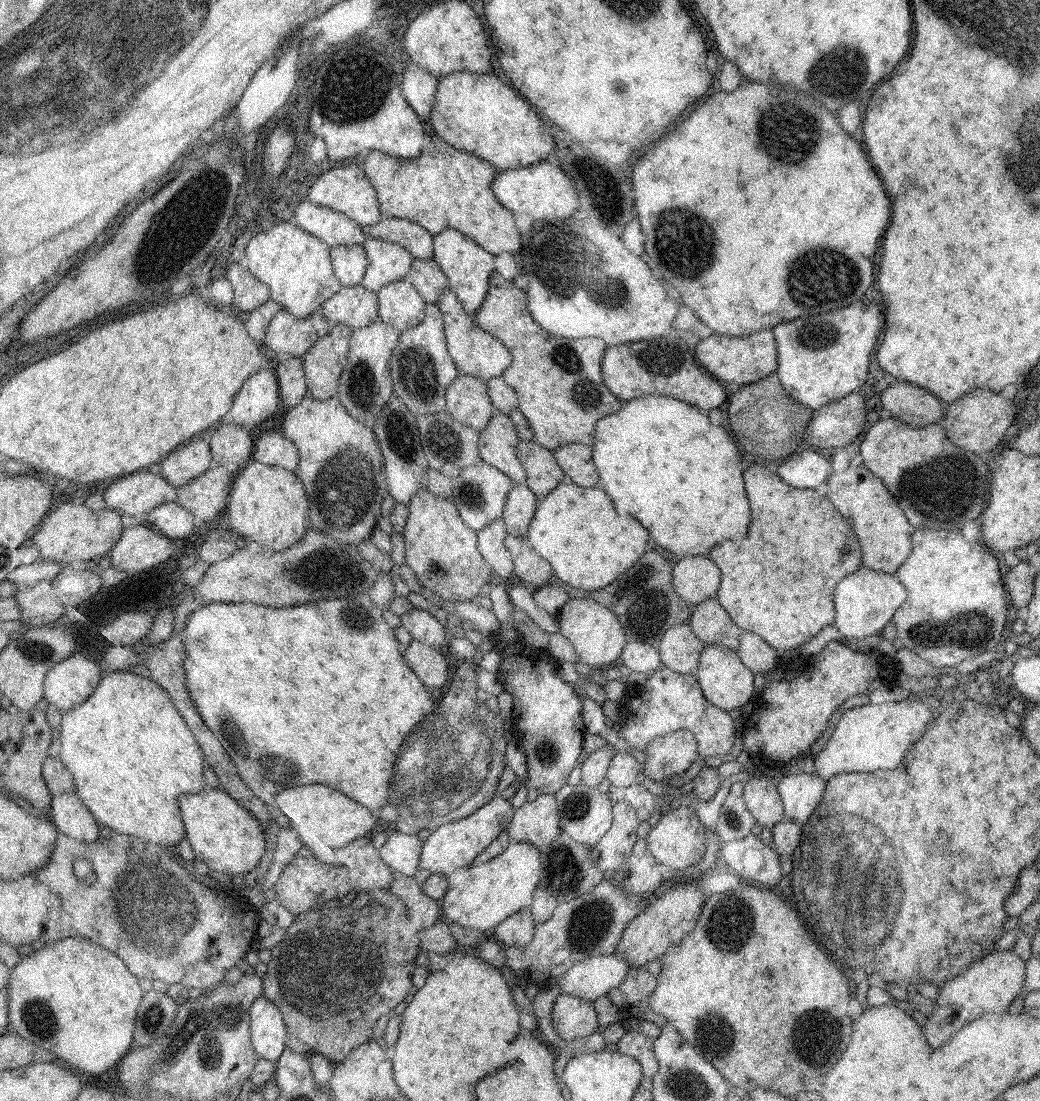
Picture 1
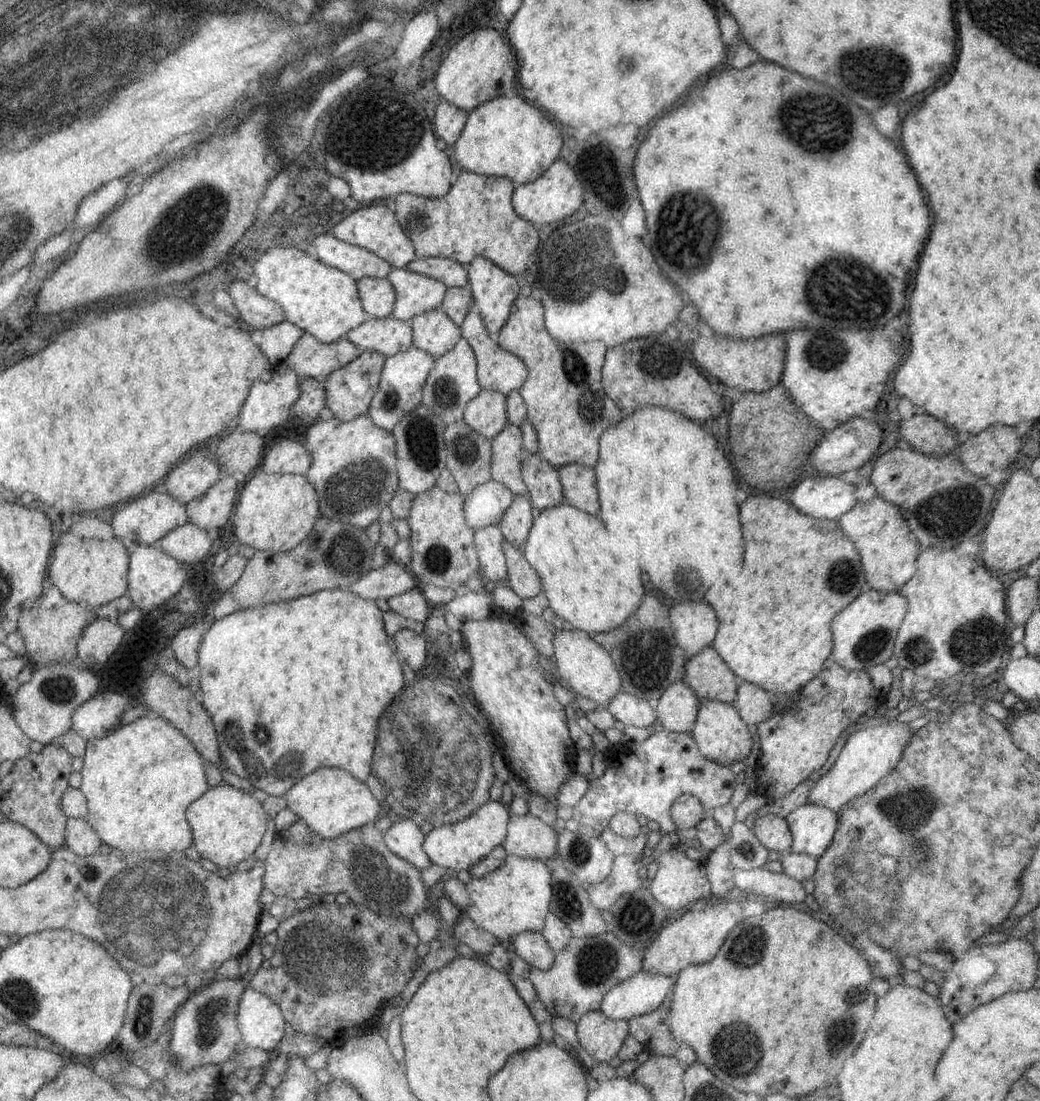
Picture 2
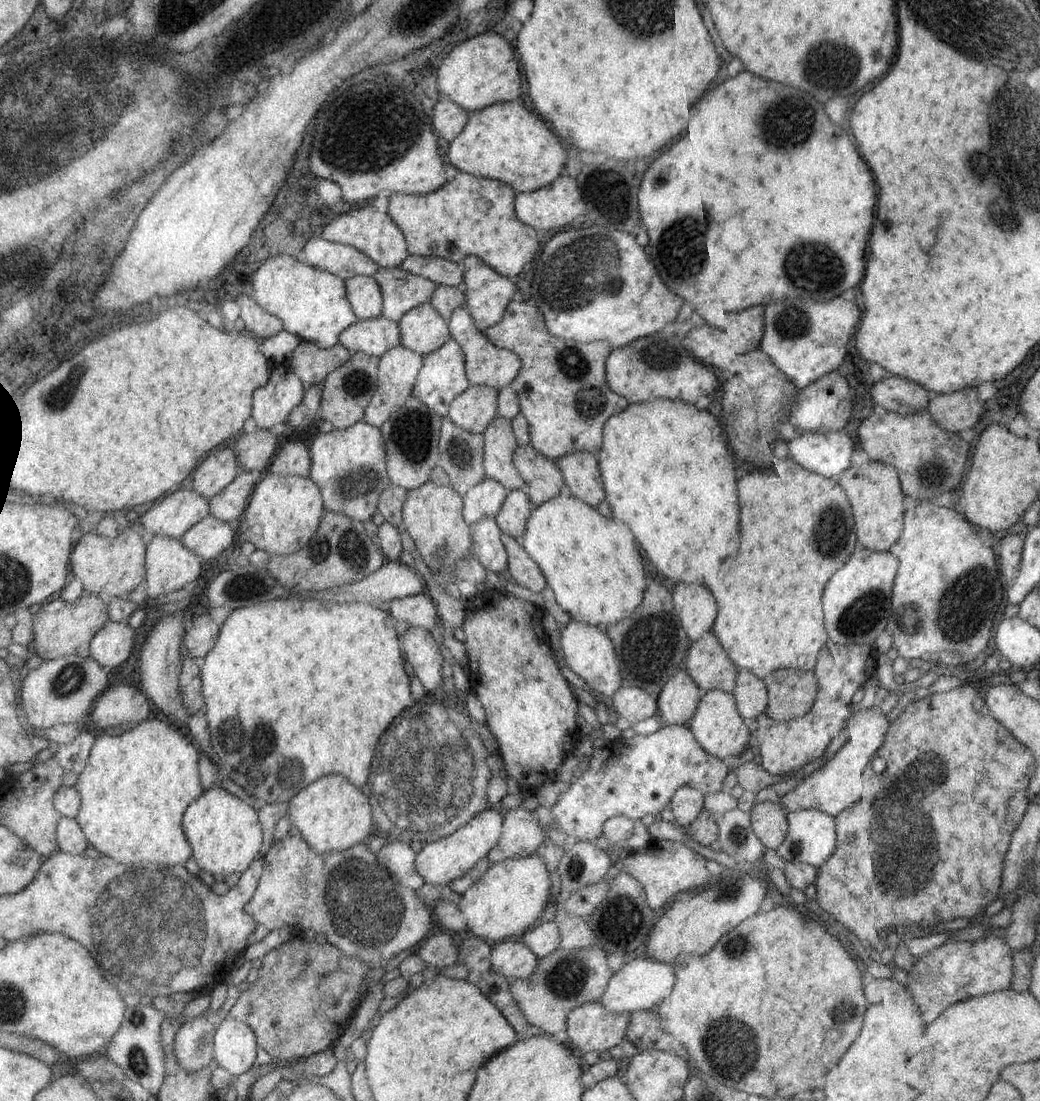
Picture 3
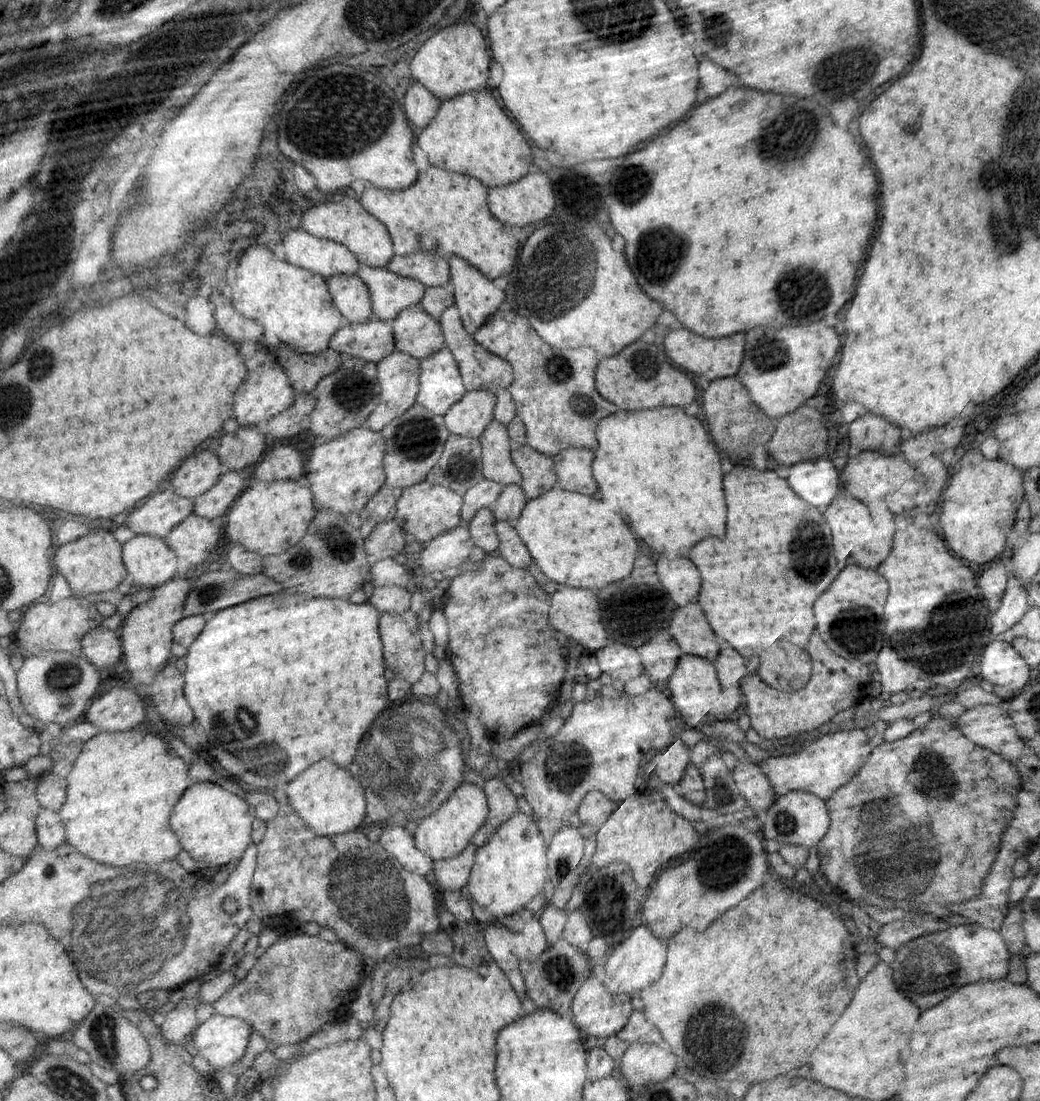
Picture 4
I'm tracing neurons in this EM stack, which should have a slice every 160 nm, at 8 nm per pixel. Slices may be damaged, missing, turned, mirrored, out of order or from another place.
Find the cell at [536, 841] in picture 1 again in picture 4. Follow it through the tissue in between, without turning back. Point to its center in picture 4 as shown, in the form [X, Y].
[501, 804]

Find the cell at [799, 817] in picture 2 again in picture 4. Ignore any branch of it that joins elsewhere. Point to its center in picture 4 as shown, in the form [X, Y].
[798, 818]

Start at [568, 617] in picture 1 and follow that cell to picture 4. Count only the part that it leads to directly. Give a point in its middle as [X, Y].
[574, 611]

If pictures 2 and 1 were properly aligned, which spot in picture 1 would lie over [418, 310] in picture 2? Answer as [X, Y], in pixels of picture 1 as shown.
[383, 275]

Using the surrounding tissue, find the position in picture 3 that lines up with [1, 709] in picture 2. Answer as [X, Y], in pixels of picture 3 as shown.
[3, 708]

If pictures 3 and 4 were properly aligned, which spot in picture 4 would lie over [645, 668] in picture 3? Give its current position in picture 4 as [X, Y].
[631, 629]

